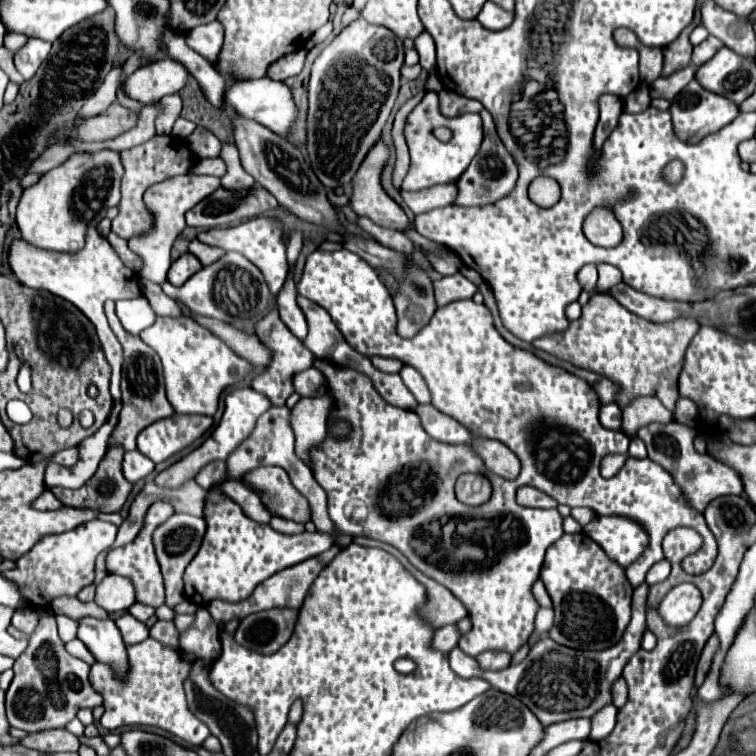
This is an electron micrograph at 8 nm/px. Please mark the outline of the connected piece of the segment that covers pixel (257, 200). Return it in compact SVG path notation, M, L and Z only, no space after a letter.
M260 184L252 188L228 190L218 186L212 196L198 202L192 210L186 212L186 224L194 228L216 228L230 226L242 218L252 218L262 214L268 208L276 208L278 202L272 194L266 192Z

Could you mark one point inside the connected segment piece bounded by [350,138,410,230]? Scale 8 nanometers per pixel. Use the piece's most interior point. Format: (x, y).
(368, 198)

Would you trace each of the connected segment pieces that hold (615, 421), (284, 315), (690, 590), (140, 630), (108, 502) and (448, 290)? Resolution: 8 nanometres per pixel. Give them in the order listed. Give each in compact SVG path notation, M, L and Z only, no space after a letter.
M606 404L600 408L600 422L604 428L610 430L620 430L620 422L622 422L622 410L616 404Z
M290 266L290 274L288 274L288 280L284 282L284 288L282 292L278 294L278 312L280 312L280 318L282 322L288 326L288 330L304 340L306 334L308 334L308 322L306 322L306 316L304 312L298 308L298 302L296 302L296 282L294 282L294 266Z
M678 584L662 598L658 614L664 620L664 624L672 628L682 628L688 626L688 622L692 622L692 618L700 610L700 604L702 596L694 584Z
M124 612L122 616L118 616L116 618L116 624L118 624L118 628L120 628L120 632L122 632L122 638L124 638L124 642L130 646L130 644L138 644L138 642L142 642L142 640L146 640L150 634L148 634L148 626L144 624L144 622L140 622L140 620L136 620L132 614L128 614L128 612Z
M108 450L96 474L82 488L52 488L54 496L60 498L64 506L94 508L98 512L120 512L132 490L132 484L122 476L122 456L124 450Z
M454 274L454 276L442 278L440 282L434 282L434 290L436 290L438 306L446 306L446 304L456 302L456 300L472 298L478 288L462 274Z

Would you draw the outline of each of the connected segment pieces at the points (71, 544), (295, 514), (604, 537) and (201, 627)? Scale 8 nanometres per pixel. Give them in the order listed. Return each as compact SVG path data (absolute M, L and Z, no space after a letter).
M96 518L86 524L80 524L70 532L46 536L28 554L16 560L16 570L8 570L2 574L20 586L20 592L30 604L34 604L36 608L46 608L50 606L52 598L60 594L76 596L84 586L94 582L96 556L114 544L116 532L118 528L114 524Z
M268 466L268 468L256 468L250 474L244 476L246 482L250 482L254 488L258 488L262 494L262 502L272 514L290 518L294 522L308 522L310 520L310 508L304 498L294 490L286 470Z
M596 516L584 532L594 538L610 560L628 568L648 546L648 532L640 522L624 516Z
M202 606L196 610L196 618L190 628L180 632L180 650L184 654L194 654L198 660L210 662L216 660L220 654L220 640L218 640L220 626L212 620L210 612Z

